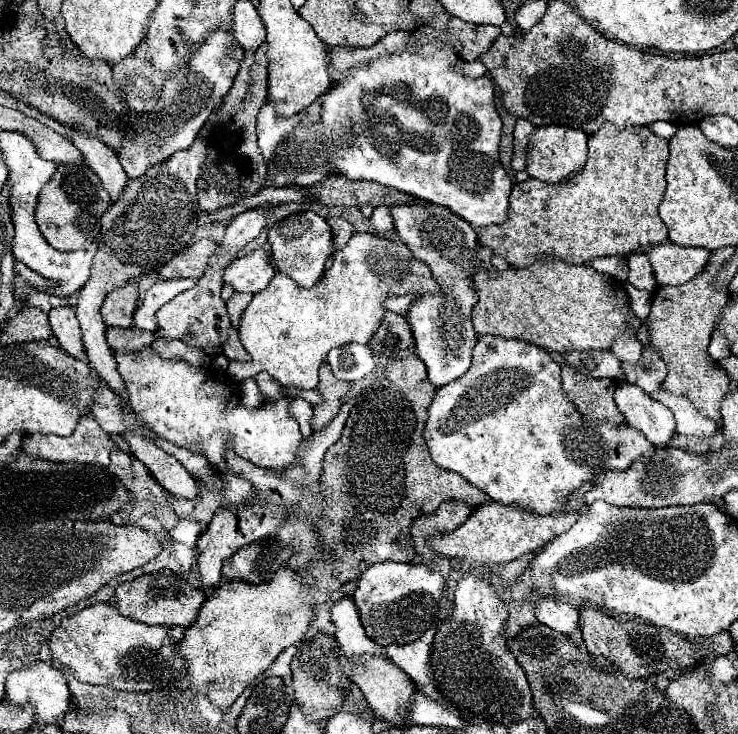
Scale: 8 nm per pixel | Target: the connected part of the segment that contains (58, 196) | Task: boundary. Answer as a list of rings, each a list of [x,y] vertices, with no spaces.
[[[59,165],[51,181],[41,189],[35,207],[35,221],[39,231],[57,251],[87,249],[101,231],[101,215],[109,207],[109,193],[103,189],[99,177],[83,165]]]

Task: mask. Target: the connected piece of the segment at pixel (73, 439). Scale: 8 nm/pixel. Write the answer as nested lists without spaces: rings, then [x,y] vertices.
[[[87,415],[81,419],[77,425],[77,431],[69,437],[59,437],[59,435],[25,435],[23,437],[23,447],[21,451],[29,451],[29,455],[41,455],[43,459],[49,459],[53,463],[65,463],[65,461],[77,461],[77,463],[93,463],[93,465],[103,465],[107,467],[109,453],[115,451],[117,445],[111,441],[111,435],[101,429],[101,425],[95,421],[93,415]]]

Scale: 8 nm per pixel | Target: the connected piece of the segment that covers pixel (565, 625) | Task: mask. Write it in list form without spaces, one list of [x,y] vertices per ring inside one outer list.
[[[545,599],[539,601],[535,607],[537,621],[551,627],[557,633],[563,633],[567,637],[579,635],[581,625],[579,625],[579,611],[567,603],[555,601],[555,599]]]

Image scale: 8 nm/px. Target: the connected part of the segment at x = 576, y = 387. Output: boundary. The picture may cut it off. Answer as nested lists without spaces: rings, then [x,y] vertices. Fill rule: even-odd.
[[[563,365],[565,397],[579,409],[579,413],[583,413],[589,423],[623,423],[623,415],[617,411],[613,401],[615,389],[615,379],[585,379],[585,375],[577,375],[571,367]]]

